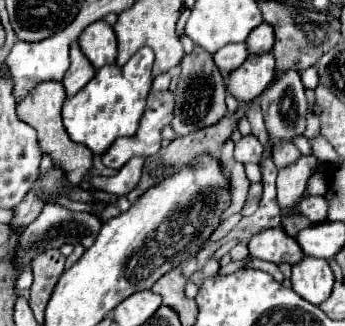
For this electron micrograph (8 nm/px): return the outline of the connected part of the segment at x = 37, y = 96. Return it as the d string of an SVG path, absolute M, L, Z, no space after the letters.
M45 82L39 84L35 90L31 90L31 94L17 106L17 116L21 122L29 124L31 128L35 128L37 132L37 142L39 142L39 150L51 156L53 166L57 166L59 170L63 170L69 186L79 186L83 182L83 178L89 174L89 170L93 168L93 154L91 150L87 150L85 146L79 146L75 142L71 142L71 138L67 138L63 124L61 124L61 106L63 106L63 98L65 98L65 90L63 84L59 82Z

